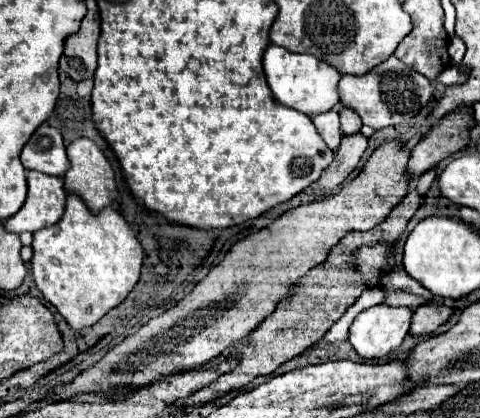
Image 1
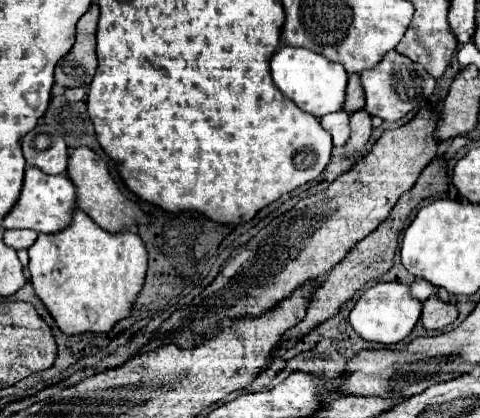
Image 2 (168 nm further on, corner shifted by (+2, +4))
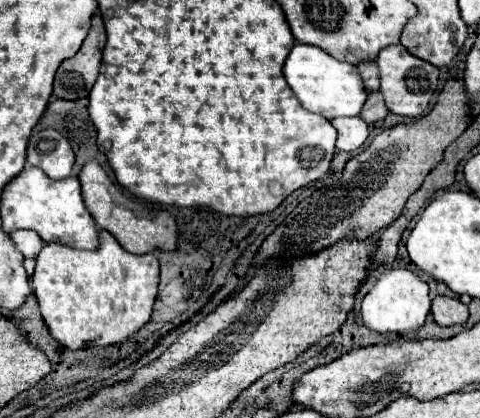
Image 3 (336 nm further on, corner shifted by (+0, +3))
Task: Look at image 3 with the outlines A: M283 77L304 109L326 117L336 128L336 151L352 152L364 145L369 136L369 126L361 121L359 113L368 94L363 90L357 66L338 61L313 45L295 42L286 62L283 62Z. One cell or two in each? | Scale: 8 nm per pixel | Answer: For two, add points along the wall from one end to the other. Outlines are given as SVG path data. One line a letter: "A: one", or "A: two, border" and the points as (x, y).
A: two, border (358, 116), (335, 116), (330, 121)

